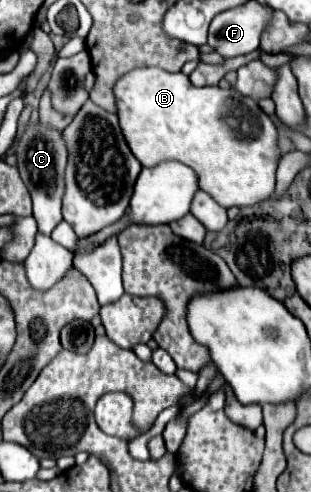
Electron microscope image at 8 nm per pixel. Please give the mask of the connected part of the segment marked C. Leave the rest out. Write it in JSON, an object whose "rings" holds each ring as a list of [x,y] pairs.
{"rings":[[[30,124],[18,142],[18,170],[32,194],[34,218],[38,222],[38,232],[50,236],[58,222],[62,222],[62,194],[64,194],[64,168],[66,168],[66,146],[62,134],[44,124]]]}

